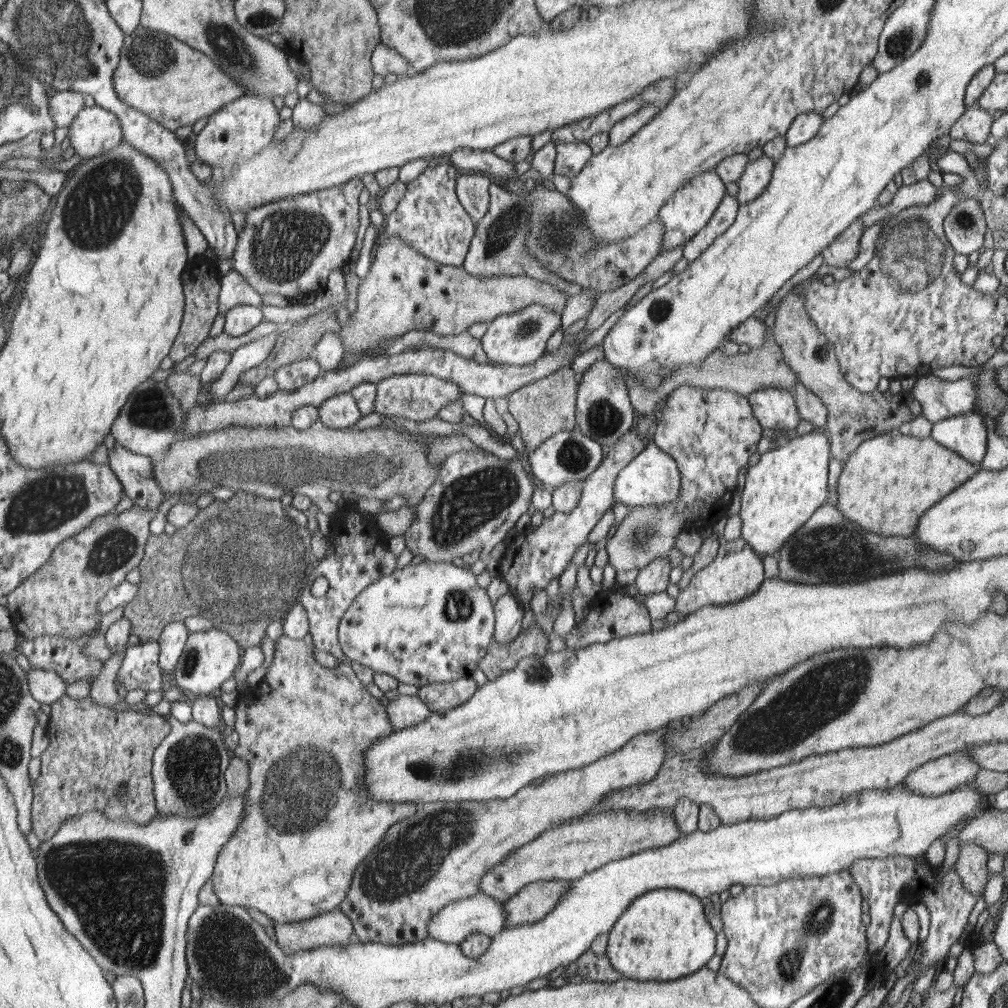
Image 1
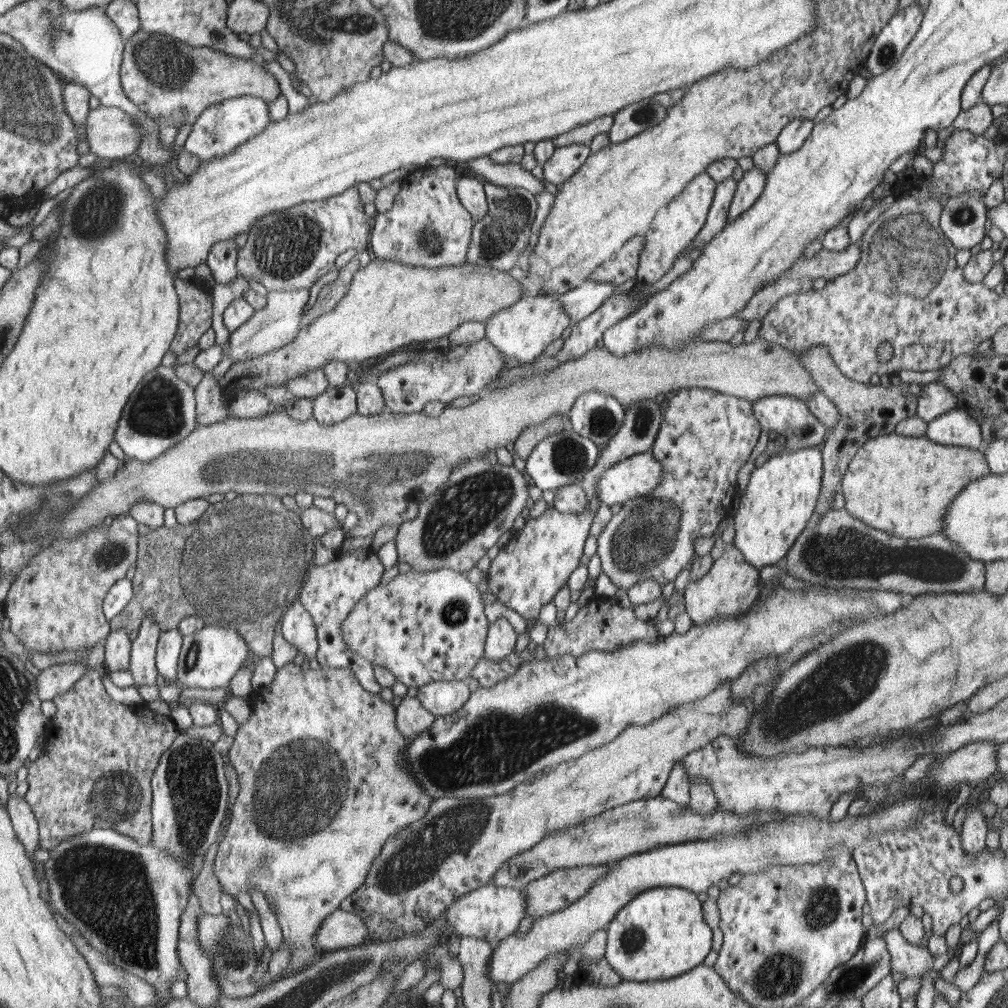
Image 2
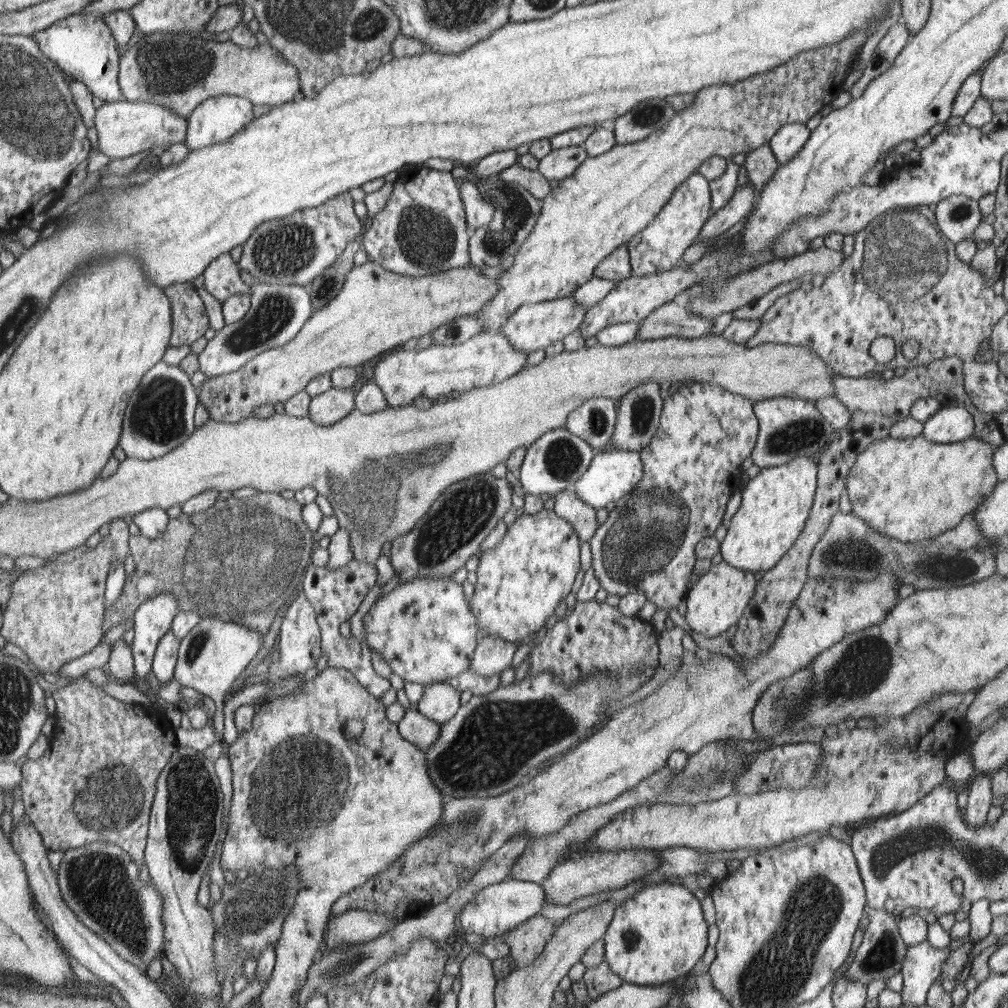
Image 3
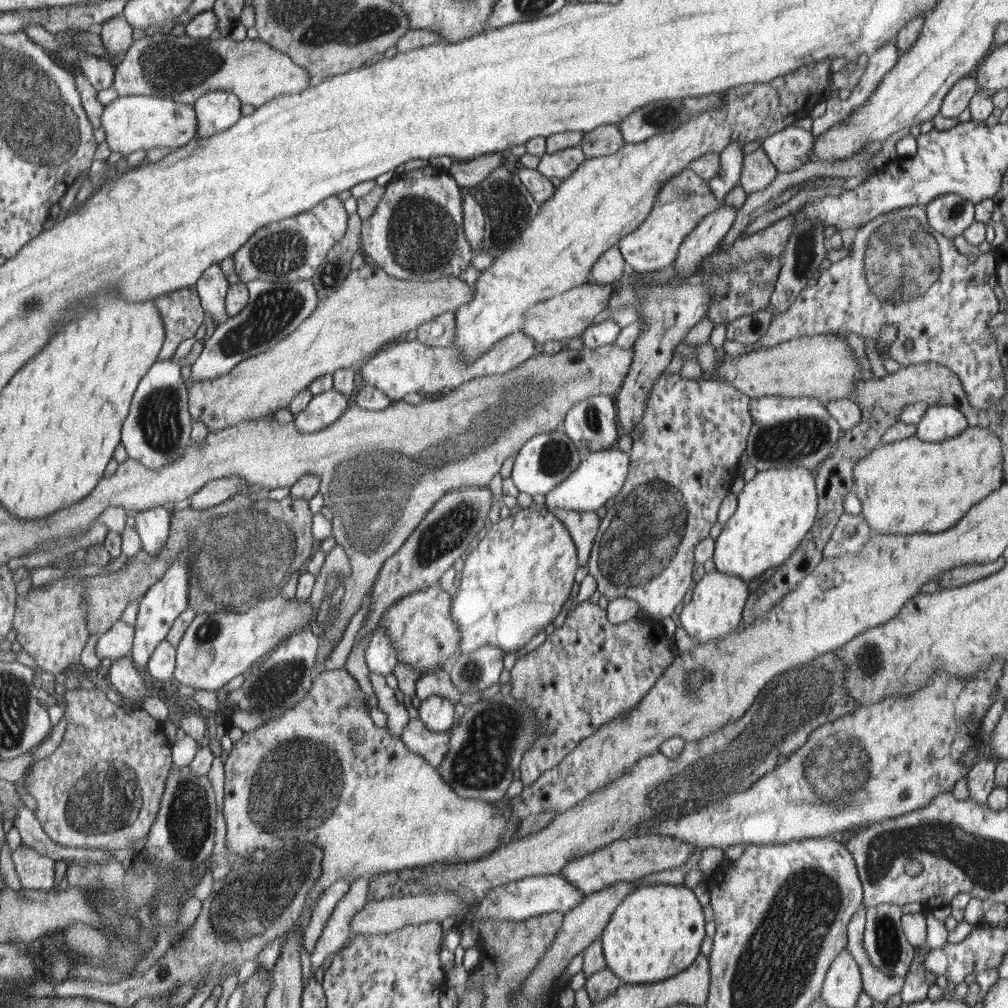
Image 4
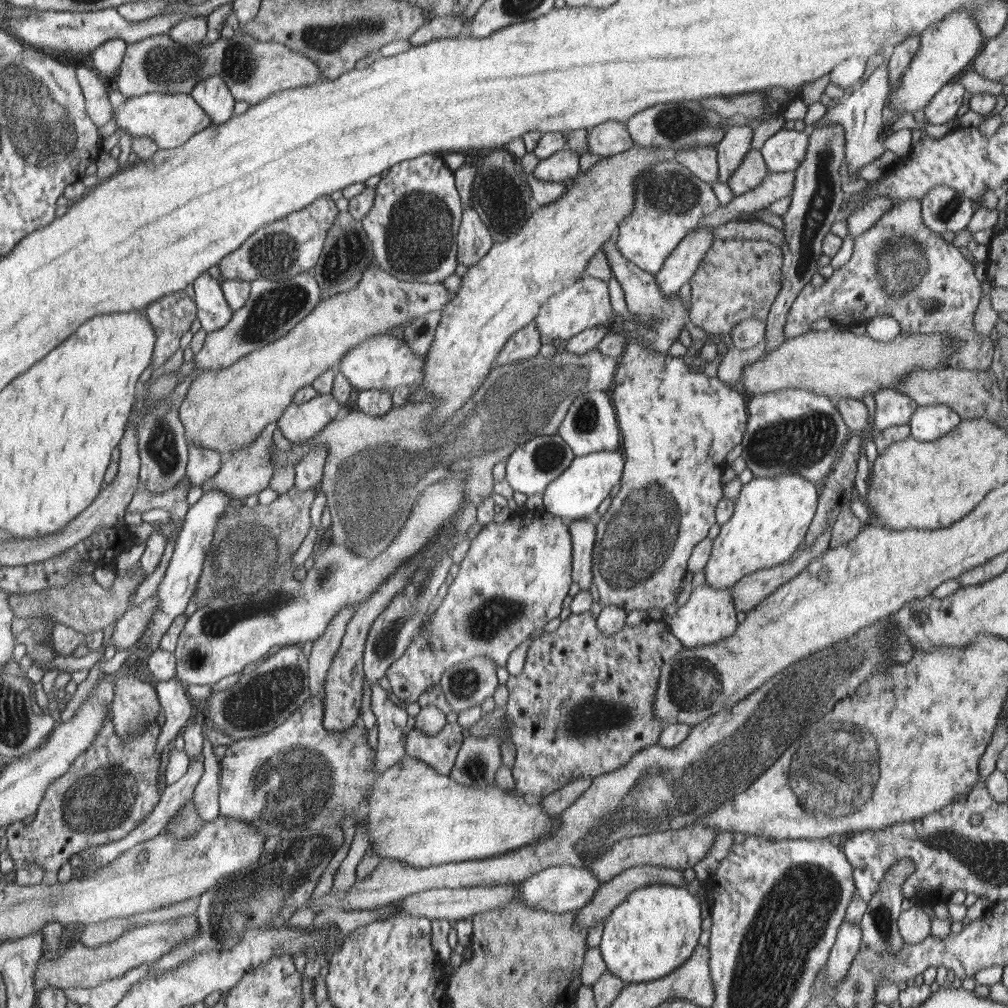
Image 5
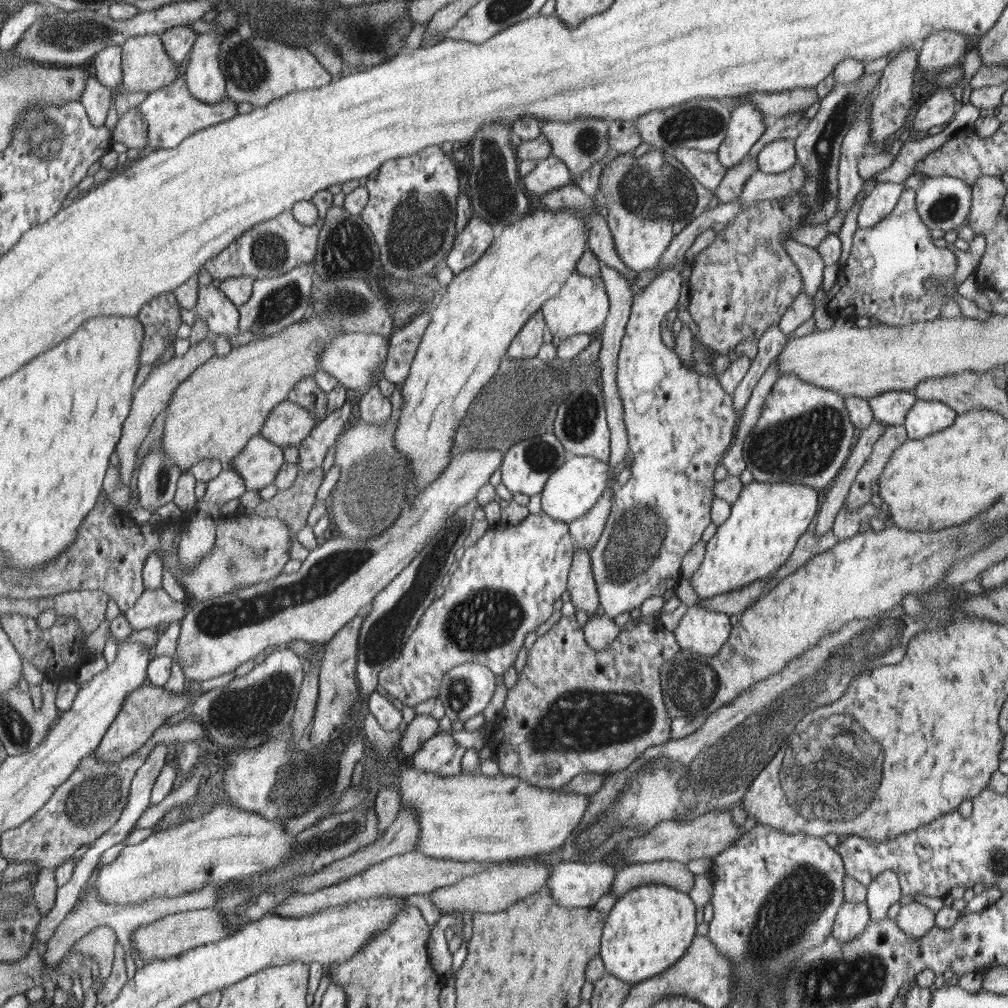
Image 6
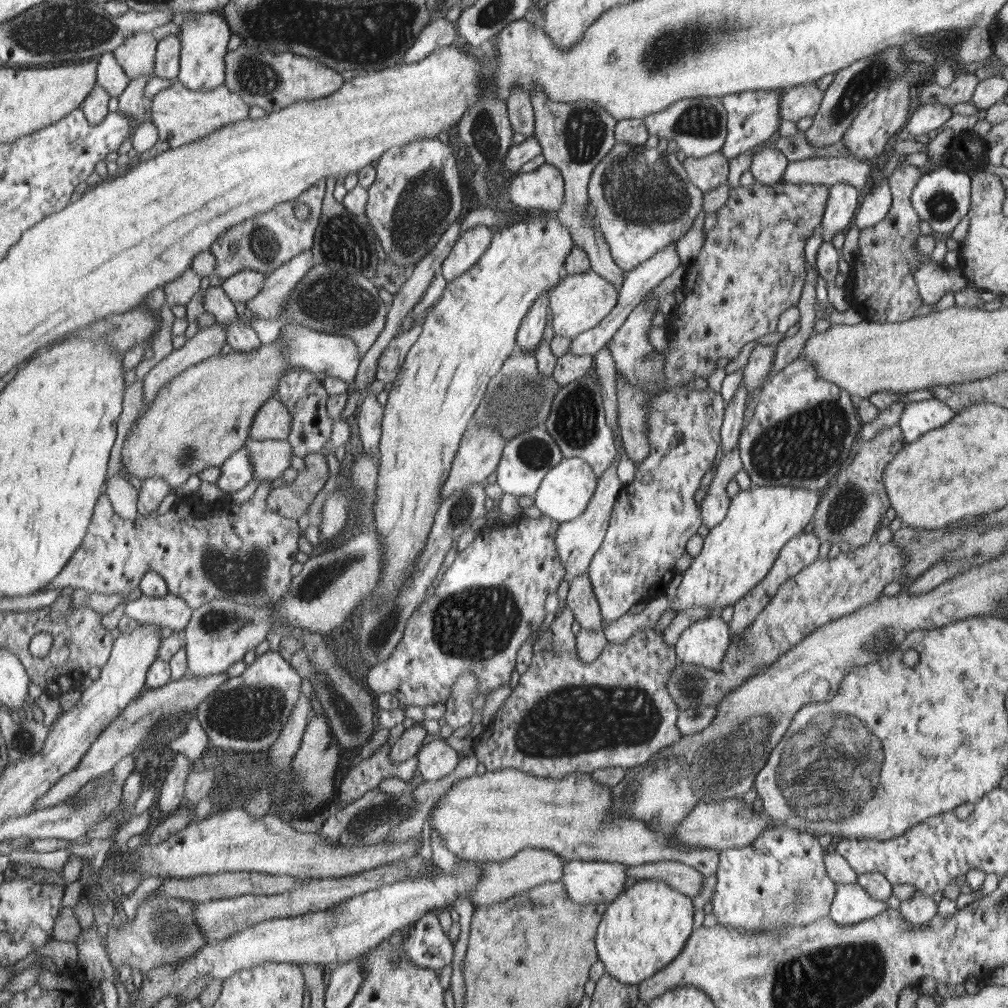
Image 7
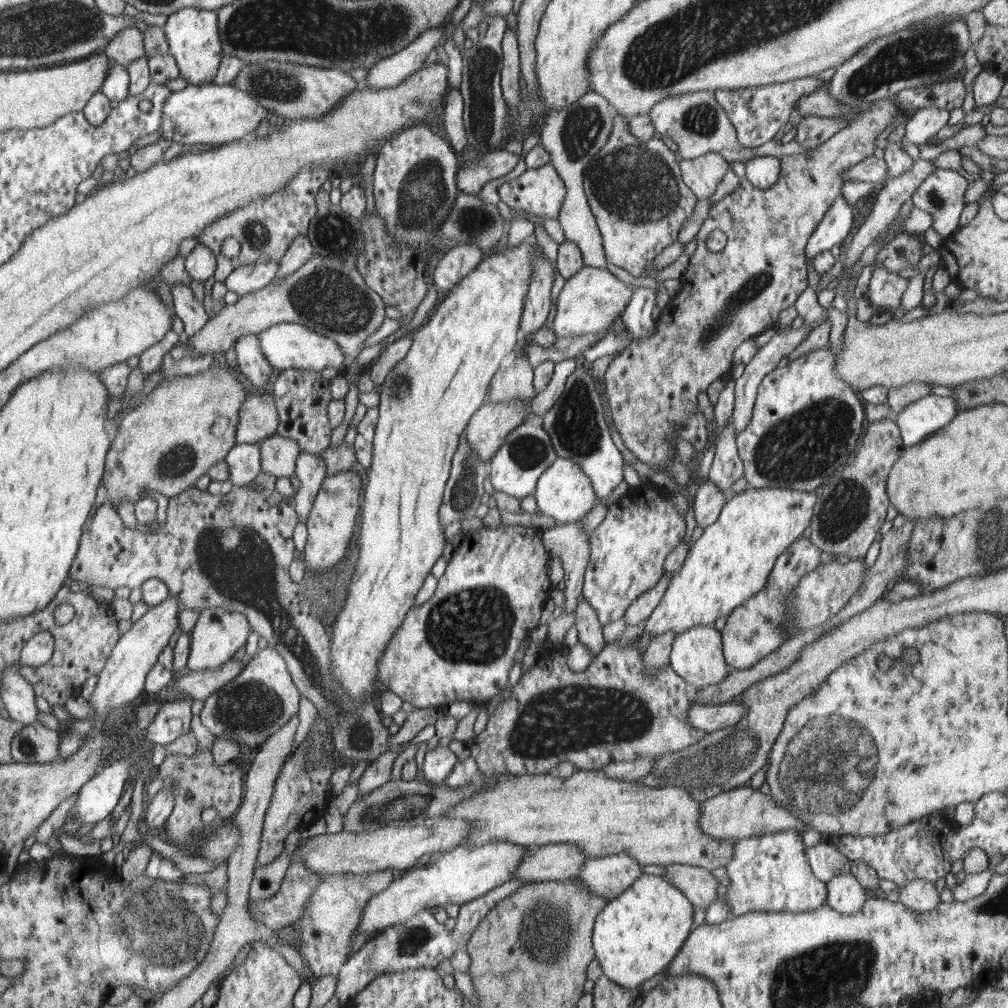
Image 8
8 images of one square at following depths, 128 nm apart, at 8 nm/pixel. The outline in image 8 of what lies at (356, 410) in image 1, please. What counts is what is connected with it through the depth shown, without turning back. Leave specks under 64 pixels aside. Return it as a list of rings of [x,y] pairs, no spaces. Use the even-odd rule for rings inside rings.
[[[271,394],[248,395],[238,413],[237,444],[258,443],[277,434],[278,423],[277,403]]]

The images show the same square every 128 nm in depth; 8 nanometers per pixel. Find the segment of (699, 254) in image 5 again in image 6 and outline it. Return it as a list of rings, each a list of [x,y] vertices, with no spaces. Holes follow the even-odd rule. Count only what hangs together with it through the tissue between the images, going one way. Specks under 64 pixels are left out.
[[[684,258],[676,267],[659,273],[655,280],[646,285],[642,294],[633,298],[618,353],[616,383],[624,407],[631,476],[626,484],[616,489],[612,498],[612,517],[590,552],[599,601],[604,614],[610,618],[640,607],[650,596],[663,596],[662,592],[680,580],[680,562],[686,552],[701,541],[710,524],[710,502],[716,498],[712,492],[712,474],[724,458],[736,426],[732,398],[719,380],[688,370],[674,349],[668,348],[660,337],[662,320],[677,307],[680,298],[680,269],[684,262],[688,263],[688,260]]]

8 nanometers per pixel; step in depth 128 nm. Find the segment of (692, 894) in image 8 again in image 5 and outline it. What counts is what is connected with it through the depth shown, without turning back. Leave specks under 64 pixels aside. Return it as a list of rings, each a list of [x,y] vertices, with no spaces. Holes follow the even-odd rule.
[[[638,865],[630,867],[625,872],[617,874],[612,881],[601,884],[598,888],[597,894],[594,894],[593,900],[589,902],[584,908],[576,910],[576,924],[574,927],[582,927],[588,932],[589,928],[595,926],[600,922],[604,922],[610,913],[620,905],[626,897],[636,889],[641,889],[650,885],[672,885],[672,886],[686,886],[684,881],[683,870],[674,869],[670,867],[660,867],[654,865]]]

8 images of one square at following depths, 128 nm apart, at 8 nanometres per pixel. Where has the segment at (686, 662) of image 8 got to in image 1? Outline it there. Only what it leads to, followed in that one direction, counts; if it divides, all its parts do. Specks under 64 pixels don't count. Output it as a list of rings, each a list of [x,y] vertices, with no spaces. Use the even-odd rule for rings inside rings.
[[[742,536],[734,541],[720,537],[718,553],[714,560],[696,572],[688,586],[680,591],[674,610],[678,614],[696,613],[704,606],[726,606],[741,601],[756,593],[760,584],[764,584],[764,566],[762,558]]]

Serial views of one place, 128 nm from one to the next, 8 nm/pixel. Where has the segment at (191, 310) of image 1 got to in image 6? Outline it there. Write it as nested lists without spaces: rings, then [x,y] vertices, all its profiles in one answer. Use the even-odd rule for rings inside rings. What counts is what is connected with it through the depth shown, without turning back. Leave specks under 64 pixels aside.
[[[170,291],[150,301],[136,317],[145,327],[142,365],[160,361],[168,346],[174,348],[176,332],[182,322],[179,308],[173,292]]]

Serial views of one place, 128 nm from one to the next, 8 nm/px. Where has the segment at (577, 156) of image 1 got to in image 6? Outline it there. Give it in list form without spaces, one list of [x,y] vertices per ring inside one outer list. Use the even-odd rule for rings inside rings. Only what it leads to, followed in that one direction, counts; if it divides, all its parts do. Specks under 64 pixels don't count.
[[[550,155],[539,161],[532,172],[523,177],[522,183],[532,198],[546,196],[552,190],[572,184],[570,168],[560,158]]]

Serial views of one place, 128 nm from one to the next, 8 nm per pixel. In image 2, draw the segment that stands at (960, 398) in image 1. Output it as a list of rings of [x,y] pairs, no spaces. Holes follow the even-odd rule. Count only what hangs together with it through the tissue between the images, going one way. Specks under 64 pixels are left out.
[[[931,383],[924,386],[922,394],[918,397],[916,415],[927,423],[938,416],[956,408],[962,407],[963,403],[958,400],[954,390],[948,386],[940,386]]]

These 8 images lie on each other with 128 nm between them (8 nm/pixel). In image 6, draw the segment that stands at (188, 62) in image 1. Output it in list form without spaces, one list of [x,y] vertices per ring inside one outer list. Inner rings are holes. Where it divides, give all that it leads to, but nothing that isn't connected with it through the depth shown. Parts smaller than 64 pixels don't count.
[[[237,32],[229,33],[220,44],[218,59],[226,77],[227,96],[237,103],[250,102],[255,108],[269,105],[286,94],[314,90],[334,81],[333,75],[308,49],[288,47],[259,35],[243,40]],[[160,34],[131,37],[121,46],[122,85],[120,91],[151,93],[170,85],[179,75],[181,64],[177,64],[166,54]]]

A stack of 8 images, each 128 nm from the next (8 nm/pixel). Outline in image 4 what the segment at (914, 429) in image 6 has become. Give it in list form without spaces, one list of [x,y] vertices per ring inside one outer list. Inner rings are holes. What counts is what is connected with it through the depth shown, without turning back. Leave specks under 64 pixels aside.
[[[930,405],[916,425],[915,435],[924,442],[940,442],[952,438],[969,426],[966,416],[950,405]]]

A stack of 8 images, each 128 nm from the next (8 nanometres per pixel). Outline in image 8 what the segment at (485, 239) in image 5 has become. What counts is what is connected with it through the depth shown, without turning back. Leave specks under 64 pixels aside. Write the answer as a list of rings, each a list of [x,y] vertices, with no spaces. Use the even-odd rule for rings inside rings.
[[[459,243],[440,258],[433,273],[434,285],[443,291],[450,291],[468,274],[471,274],[484,260],[480,247],[469,243]]]

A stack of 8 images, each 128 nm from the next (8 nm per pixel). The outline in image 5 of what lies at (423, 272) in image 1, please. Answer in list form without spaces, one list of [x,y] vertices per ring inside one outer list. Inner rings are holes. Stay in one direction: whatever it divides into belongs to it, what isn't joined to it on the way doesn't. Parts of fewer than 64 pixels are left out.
[[[374,265],[366,271],[355,288],[320,301],[310,314],[286,335],[268,343],[262,349],[242,356],[228,369],[199,372],[188,387],[186,397],[178,409],[180,422],[186,428],[187,444],[194,442],[196,446],[210,448],[219,452],[223,458],[240,451],[244,446],[253,443],[266,425],[277,422],[286,407],[293,403],[298,390],[313,385],[323,373],[336,368],[350,349],[374,335],[398,334],[410,321],[430,312],[441,312],[454,296],[447,291],[442,283],[402,281]]]

